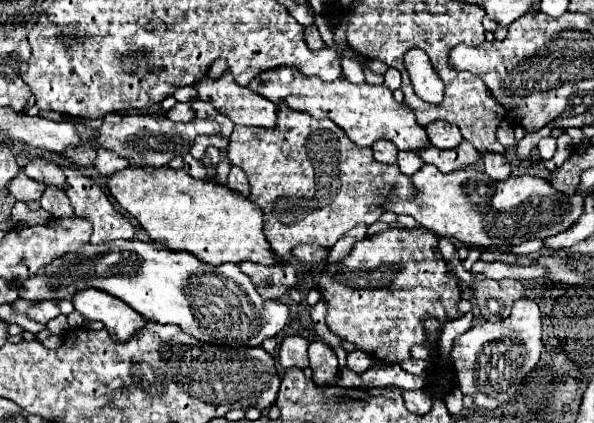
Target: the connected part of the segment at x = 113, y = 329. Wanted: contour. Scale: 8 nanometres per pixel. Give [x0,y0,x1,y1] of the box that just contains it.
[71,289,145,341]

